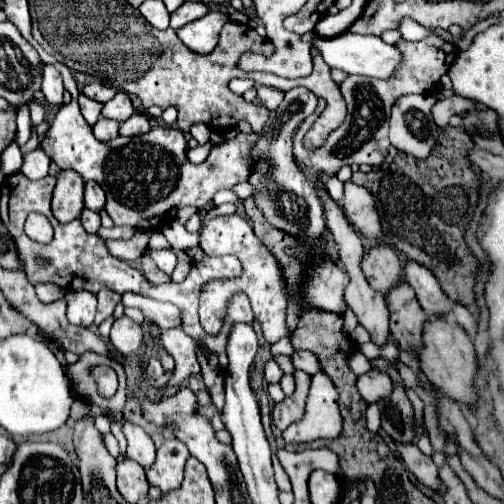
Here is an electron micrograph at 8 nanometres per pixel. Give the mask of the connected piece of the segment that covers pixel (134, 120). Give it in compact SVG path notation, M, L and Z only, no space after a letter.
M137 112L137 114L133 114L129 120L121 122L119 134L121 134L121 136L139 136L139 134L147 132L149 128L151 128L151 124L149 124L149 116Z

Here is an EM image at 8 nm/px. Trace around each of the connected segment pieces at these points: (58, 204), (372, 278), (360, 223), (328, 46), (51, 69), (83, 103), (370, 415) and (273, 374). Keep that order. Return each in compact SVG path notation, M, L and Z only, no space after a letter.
M63 170L57 176L57 184L53 188L53 216L59 222L71 222L79 218L83 210L83 188L85 182L73 170Z
M375 242L371 250L365 252L361 270L367 282L371 282L371 286L383 294L403 278L403 266L397 254L383 242Z
M345 182L343 210L345 210L347 220L361 234L373 240L381 240L381 226L379 226L379 216L375 210L375 200L371 198L367 188L357 186L353 182Z
M349 30L335 38L313 36L311 48L315 48L331 68L339 68L347 74L361 74L361 76L373 76L373 78L389 78L401 60L401 54L395 46L381 42L377 36L361 36Z
M43 64L43 84L41 84L41 92L45 94L45 100L49 104L55 104L55 106L61 106L61 100L63 100L63 80L61 80L61 74L55 70L55 66L51 64Z
M79 94L79 106L81 106L81 114L83 114L83 118L87 120L87 124L93 126L93 124L99 120L99 116L101 116L103 104L97 102L97 100L87 98L85 94Z
M369 404L365 416L367 416L367 430L371 434L375 434L379 430L379 426L381 426L381 410L377 410L375 404Z
M275 360L265 362L263 374L265 374L265 380L267 380L267 382L279 382L279 378L283 376L283 372L281 372L281 368L275 364Z

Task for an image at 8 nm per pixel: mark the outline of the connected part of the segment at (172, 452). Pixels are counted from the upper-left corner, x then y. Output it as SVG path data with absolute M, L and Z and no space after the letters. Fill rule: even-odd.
M175 436L167 438L159 448L157 448L157 460L147 472L147 480L153 486L159 486L163 492L171 492L179 488L183 480L183 466L189 458L187 446L179 442Z

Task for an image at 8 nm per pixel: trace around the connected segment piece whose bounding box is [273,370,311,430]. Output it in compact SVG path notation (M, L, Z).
M295 370L293 378L295 378L295 392L291 396L285 396L281 402L273 406L273 424L279 430L285 430L289 424L301 420L303 416L303 406L305 406L311 376L303 370Z

